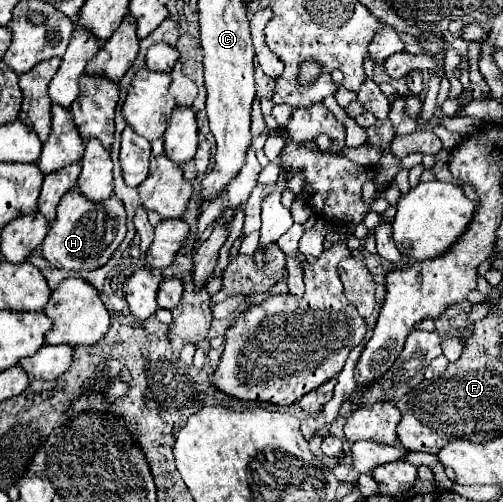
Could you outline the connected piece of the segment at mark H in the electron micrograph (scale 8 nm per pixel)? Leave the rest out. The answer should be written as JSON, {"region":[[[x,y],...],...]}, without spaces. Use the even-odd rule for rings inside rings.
{"region":[[[78,186],[66,192],[58,206],[58,216],[52,222],[48,236],[42,242],[42,254],[54,268],[64,270],[94,270],[104,266],[112,252],[126,236],[126,212],[122,200],[110,196],[106,202],[88,200]]]}

